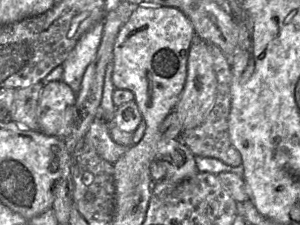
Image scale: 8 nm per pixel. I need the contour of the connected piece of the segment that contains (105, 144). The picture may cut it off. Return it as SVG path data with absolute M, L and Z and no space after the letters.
M100 116L93 119L84 139L93 146L101 158L111 164L114 164L129 148L113 141L109 133L109 123Z

